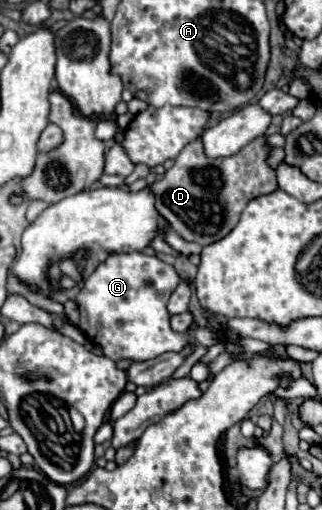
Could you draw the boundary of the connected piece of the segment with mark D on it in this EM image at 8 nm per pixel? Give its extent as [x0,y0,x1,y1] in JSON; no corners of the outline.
[147,137,277,247]

